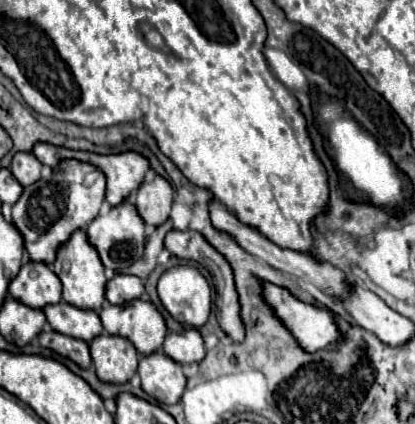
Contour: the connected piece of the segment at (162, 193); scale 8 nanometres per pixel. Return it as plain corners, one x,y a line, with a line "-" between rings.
155,175
151,181
141,183
135,205
137,213
147,225
161,225
167,221
173,203
173,187
161,175

